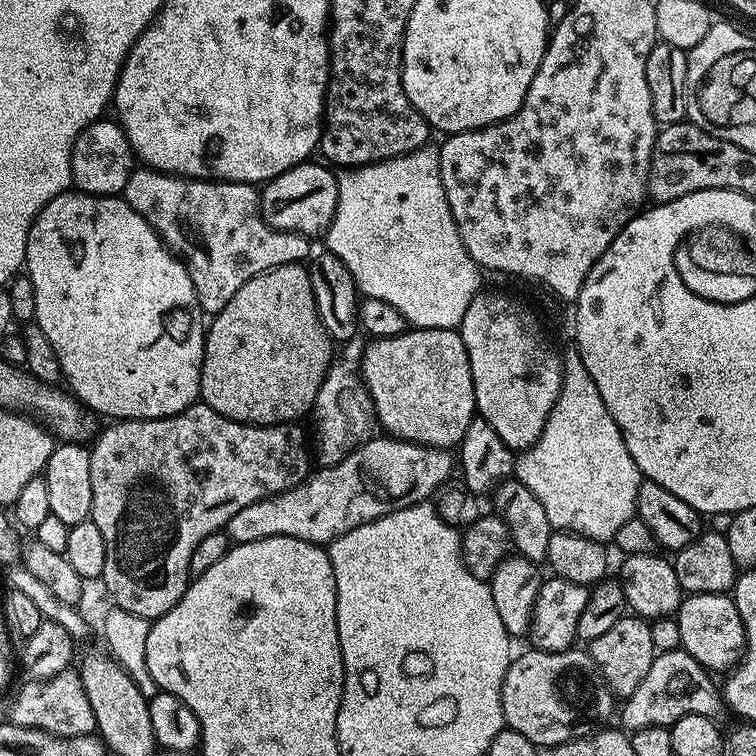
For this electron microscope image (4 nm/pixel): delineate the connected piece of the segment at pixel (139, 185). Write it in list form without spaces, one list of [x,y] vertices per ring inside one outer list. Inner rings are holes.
[[[141,167],[126,182],[122,199],[146,218],[184,263],[204,314],[220,312],[250,278],[283,264],[299,264],[310,256],[309,237],[280,232],[260,217],[258,192],[251,184],[194,180]]]

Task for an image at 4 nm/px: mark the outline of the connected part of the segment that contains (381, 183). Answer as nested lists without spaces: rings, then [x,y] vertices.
[[[425,146],[401,156],[391,156],[389,160],[377,160],[374,164],[352,166],[341,171],[338,176],[336,213],[332,219],[332,225],[328,227],[327,240],[327,251],[333,252],[338,258],[342,258],[346,270],[350,270],[350,274],[354,278],[357,293],[364,298],[382,298],[382,302],[390,302],[394,306],[398,306],[398,310],[402,310],[402,314],[412,328],[459,329],[462,318],[466,314],[466,306],[470,306],[470,302],[482,288],[482,284],[480,284],[482,269],[480,265],[474,262],[474,258],[470,258],[470,254],[458,234],[454,214],[450,214],[450,202],[446,202],[446,190],[442,186],[442,174],[440,173],[440,150],[436,146]]]

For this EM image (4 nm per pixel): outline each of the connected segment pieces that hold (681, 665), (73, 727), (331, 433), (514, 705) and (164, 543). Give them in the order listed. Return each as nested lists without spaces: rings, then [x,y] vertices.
[[[677,650],[661,652],[652,658],[646,678],[638,682],[638,690],[623,701],[624,724],[628,730],[638,728],[671,728],[678,718],[686,714],[702,714],[706,718],[719,721],[720,715],[726,712],[726,701],[718,684],[715,684],[713,673],[703,668],[689,652]]]
[[[69,666],[49,677],[48,680],[29,679],[28,684],[20,688],[20,693],[10,704],[11,721],[23,728],[37,728],[43,732],[53,732],[56,736],[91,736],[96,732],[96,715],[87,697],[81,673],[75,667]]]
[[[358,335],[343,343],[341,354],[333,359],[328,368],[327,376],[318,390],[310,413],[312,428],[314,430],[314,456],[319,460],[318,464],[323,467],[337,464],[353,451],[359,448],[365,441],[371,439],[372,428],[375,429],[375,412],[372,409],[372,399],[368,389],[363,385],[359,376],[360,360],[364,356],[365,339]]]
[[[573,646],[567,652],[527,650],[521,656],[519,653],[506,670],[500,691],[505,725],[518,730],[518,734],[526,734],[526,738],[541,749],[551,750],[557,744],[589,735],[594,728],[592,723],[608,708],[610,693],[602,683],[591,655],[587,651],[579,652],[578,648]]]
[[[197,402],[178,414],[167,416],[164,420],[122,420],[109,423],[109,425],[105,432],[103,429],[99,433],[98,439],[91,445],[88,453],[90,458],[90,494],[92,495],[90,518],[98,526],[102,539],[106,541],[106,566],[102,584],[108,587],[113,605],[129,611],[130,614],[144,616],[149,622],[169,612],[182,598],[182,594],[190,583],[190,558],[194,558],[194,550],[198,547],[198,542],[202,542],[202,538],[206,538],[206,534],[214,534],[227,529],[230,518],[234,518],[234,514],[238,514],[238,510],[243,510],[244,507],[264,500],[268,496],[277,496],[279,492],[290,490],[308,479],[310,475],[310,467],[308,468],[310,448],[307,443],[304,445],[304,432],[299,428],[301,425],[296,422],[267,426],[243,424],[218,414],[218,410],[214,410],[209,404]]]

